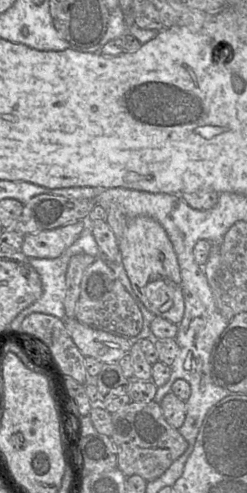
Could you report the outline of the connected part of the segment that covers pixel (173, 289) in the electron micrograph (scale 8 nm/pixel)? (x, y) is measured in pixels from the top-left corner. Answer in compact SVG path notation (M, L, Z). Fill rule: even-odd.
M148 216L129 219L119 248L120 261L138 299L155 316L178 325L184 315L181 273L176 252L162 225Z

